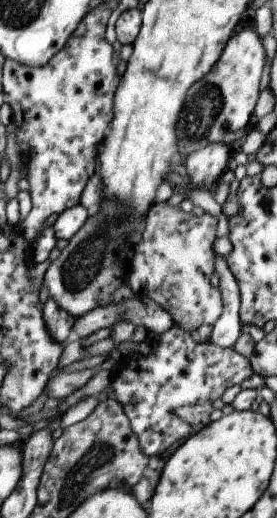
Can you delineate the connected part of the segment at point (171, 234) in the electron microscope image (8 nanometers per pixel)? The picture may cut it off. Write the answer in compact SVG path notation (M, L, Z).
M166 203L153 204L145 215L145 228L140 241L133 247L131 265L129 269L130 289L134 295L152 300L162 309L168 311L176 325L184 331L190 332L199 325L212 325L223 310L218 288L208 282L214 272L212 243L215 239L216 218L204 213L201 217L185 213L177 206L168 206Z

